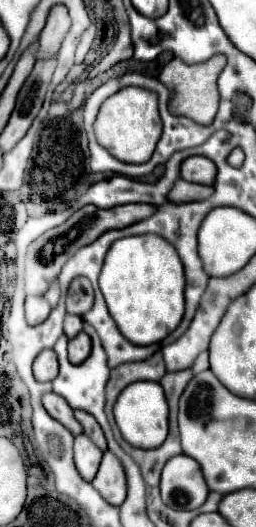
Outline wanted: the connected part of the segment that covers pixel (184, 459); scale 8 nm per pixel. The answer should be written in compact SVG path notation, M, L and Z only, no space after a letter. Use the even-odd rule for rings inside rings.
M187 455L171 457L161 473L161 499L173 509L197 509L207 499L207 485L197 461Z

